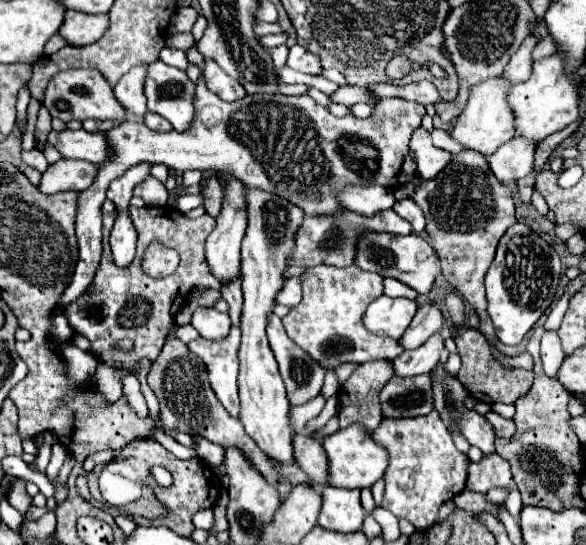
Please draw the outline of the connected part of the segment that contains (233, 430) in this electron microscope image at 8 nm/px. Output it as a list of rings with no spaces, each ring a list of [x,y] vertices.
[[[174,324],[167,334],[167,343],[161,351],[161,355],[157,357],[157,361],[151,365],[151,373],[149,373],[149,387],[155,391],[159,403],[161,403],[161,417],[159,417],[159,423],[167,425],[167,427],[173,427],[173,429],[179,429],[179,431],[185,431],[189,435],[203,435],[205,439],[217,443],[217,445],[223,445],[223,447],[239,447],[247,457],[249,461],[253,463],[253,467],[257,471],[263,473],[263,477],[275,485],[279,483],[281,479],[289,479],[289,483],[295,487],[295,485],[301,485],[301,483],[311,483],[305,473],[301,473],[301,469],[297,469],[297,465],[291,465],[291,463],[277,463],[273,461],[269,455],[265,455],[261,449],[257,449],[255,441],[245,433],[245,429],[241,429],[241,421],[231,417],[225,407],[217,401],[213,389],[209,389],[209,379],[207,379],[207,373],[205,373],[205,365],[201,365],[199,357],[193,357],[193,353],[189,353],[187,345],[183,341],[179,341],[174,336],[178,325]]]

